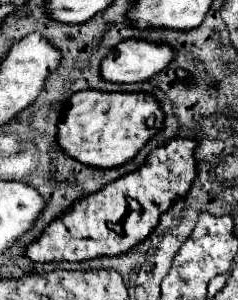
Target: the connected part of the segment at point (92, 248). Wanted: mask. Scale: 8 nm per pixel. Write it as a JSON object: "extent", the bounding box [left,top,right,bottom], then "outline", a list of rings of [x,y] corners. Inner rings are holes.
{"extent":[25,138,197,262],"outline":[[[173,138],[165,146],[155,148],[139,170],[125,174],[121,180],[101,188],[101,192],[75,202],[75,206],[65,212],[65,216],[57,218],[45,228],[41,238],[25,250],[25,256],[35,262],[83,262],[129,252],[129,248],[135,248],[141,240],[145,240],[145,236],[149,236],[149,232],[153,232],[153,228],[157,228],[159,218],[173,206],[173,200],[187,196],[197,176],[197,160],[193,156],[193,148],[197,148],[197,140],[185,138]],[[127,198],[135,198],[141,204],[141,214],[129,212]],[[115,224],[123,226],[123,236],[115,236]]]}

